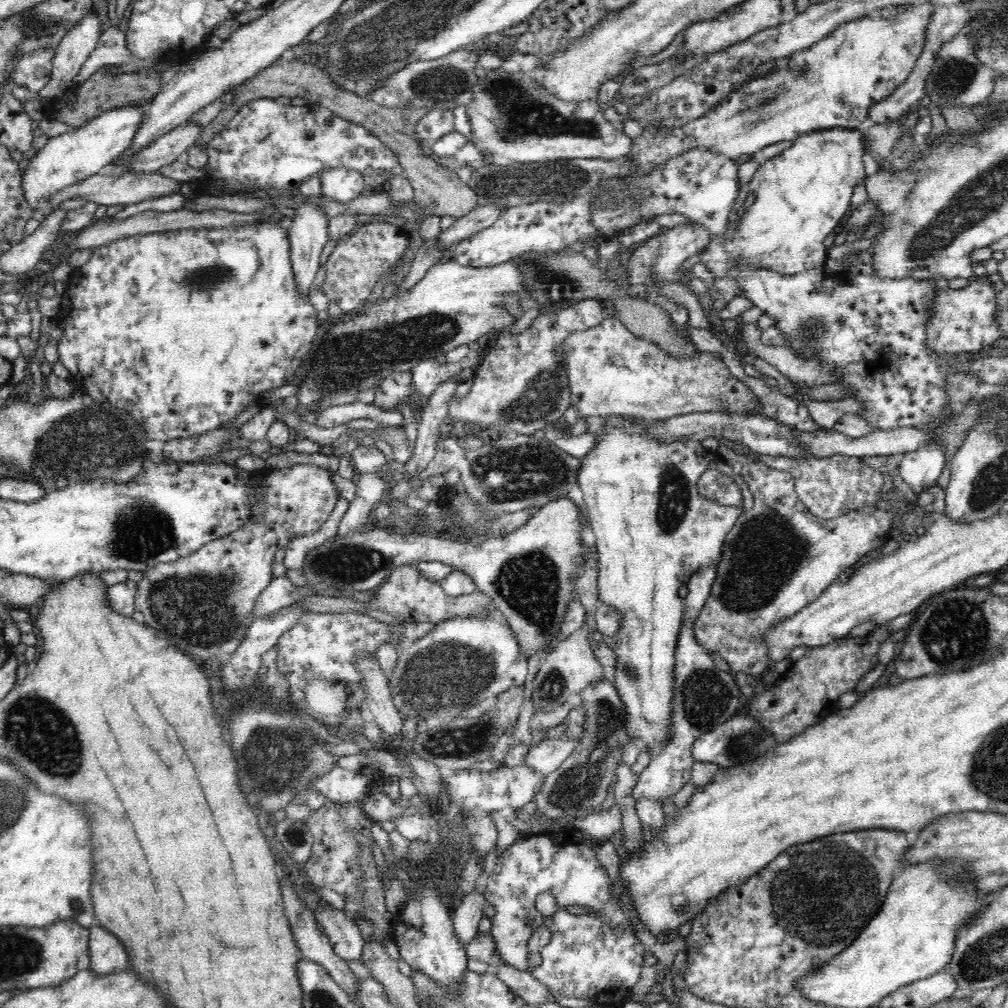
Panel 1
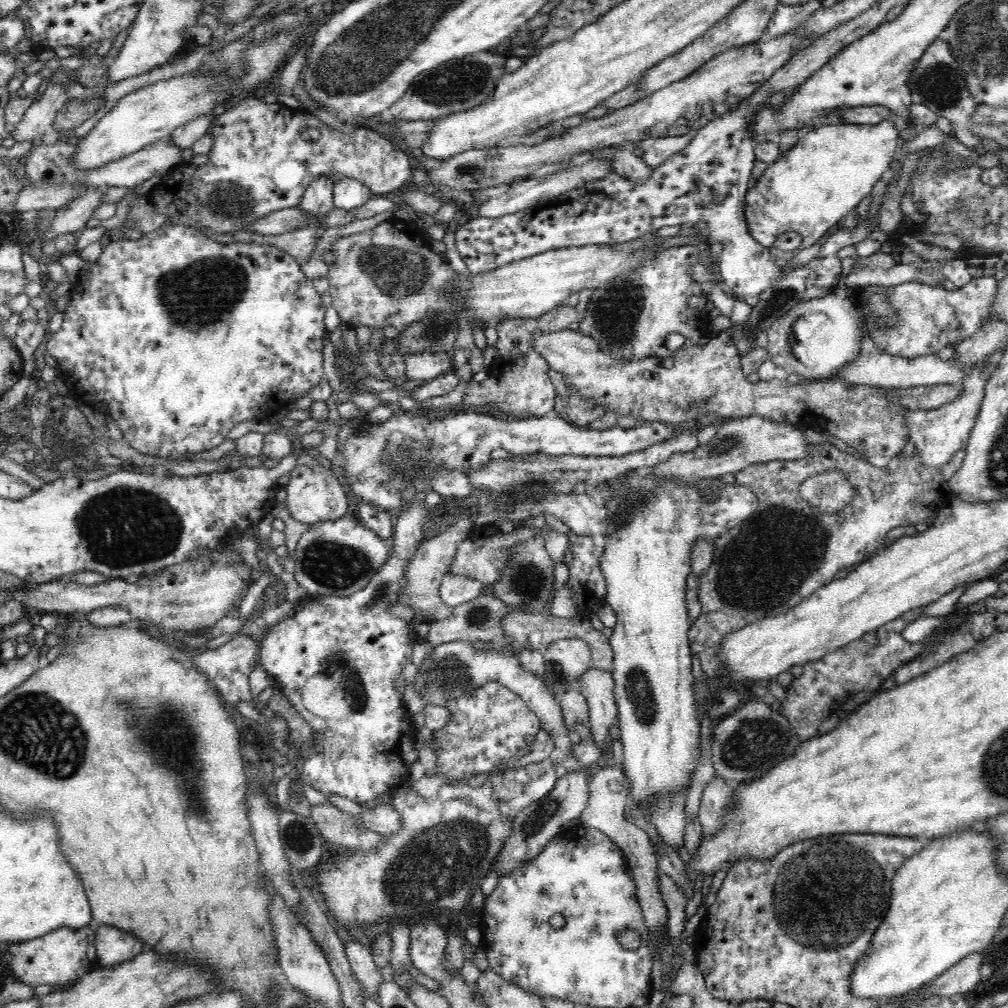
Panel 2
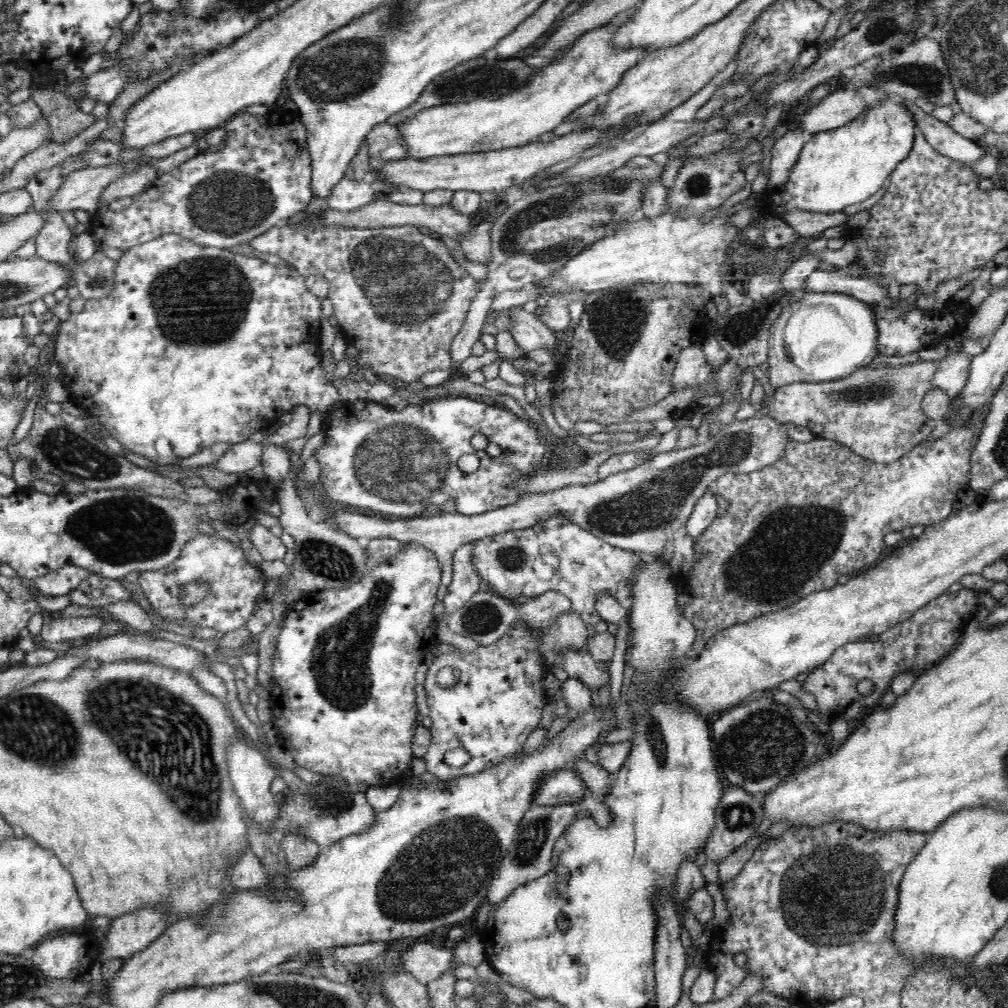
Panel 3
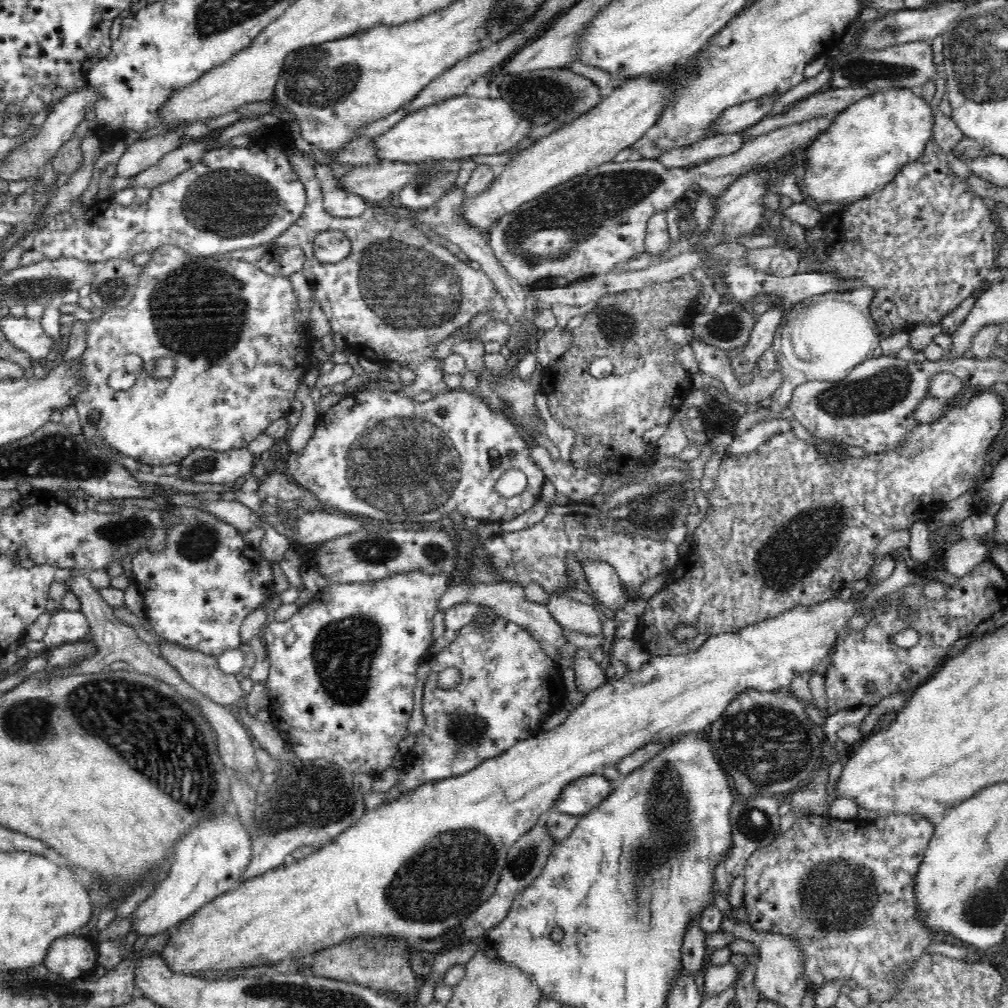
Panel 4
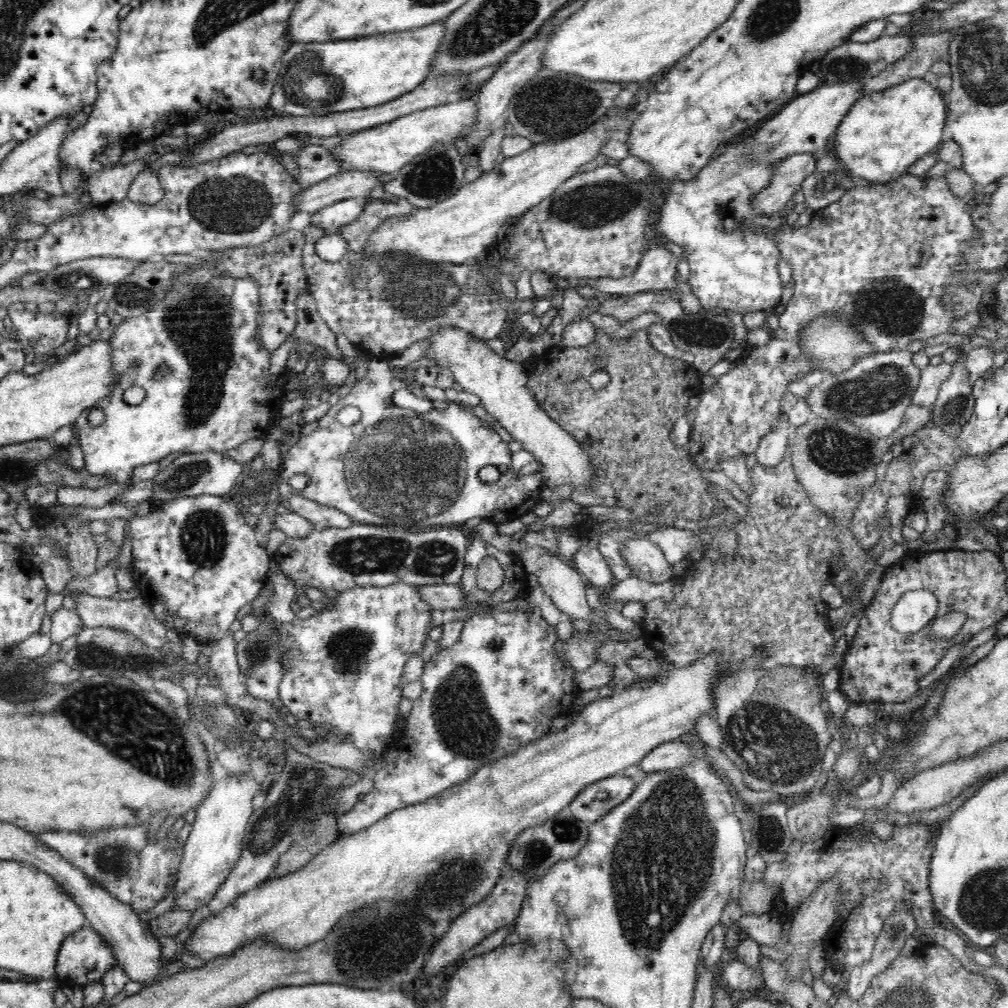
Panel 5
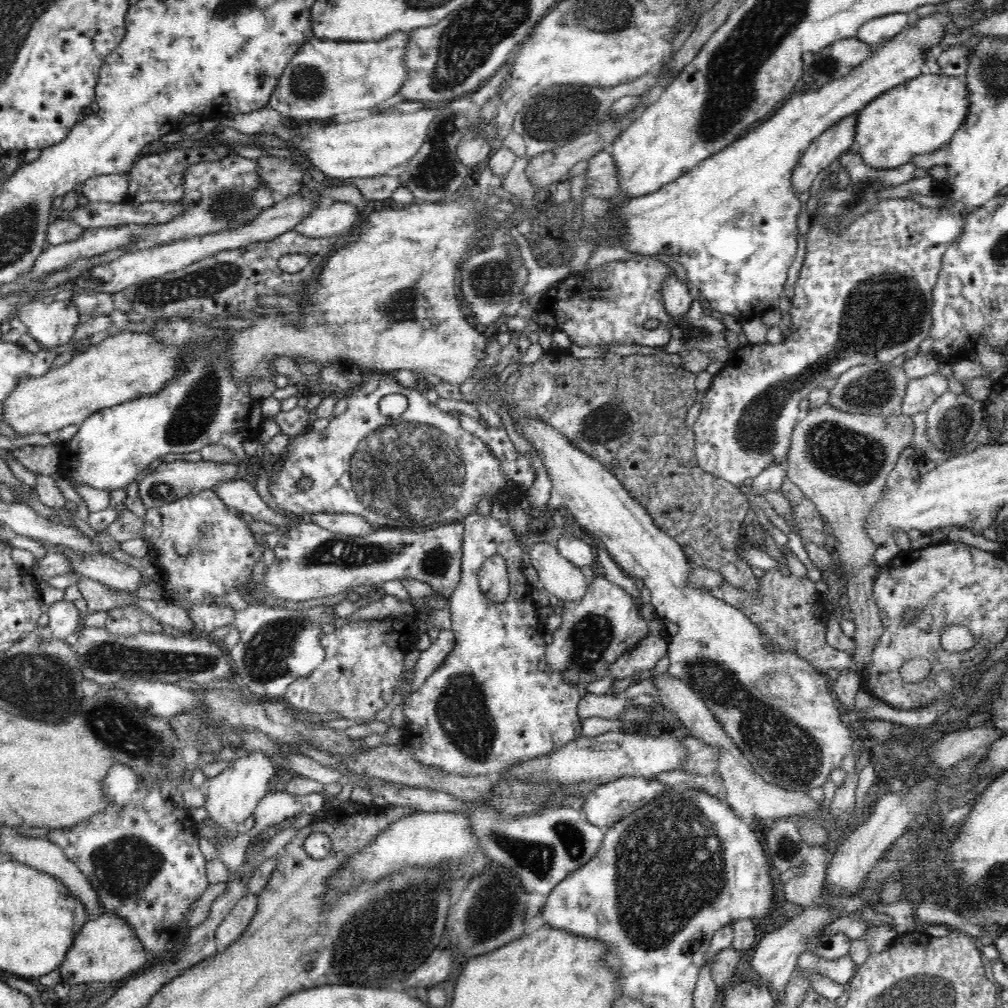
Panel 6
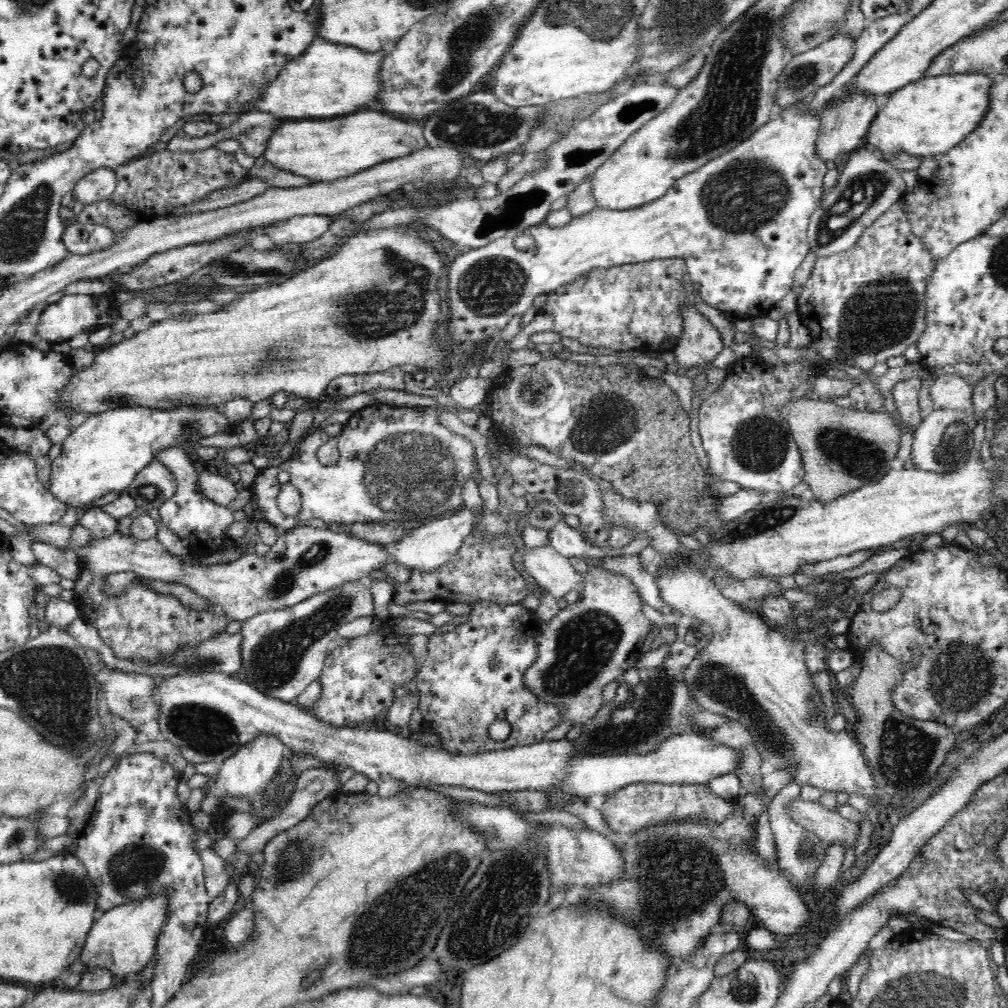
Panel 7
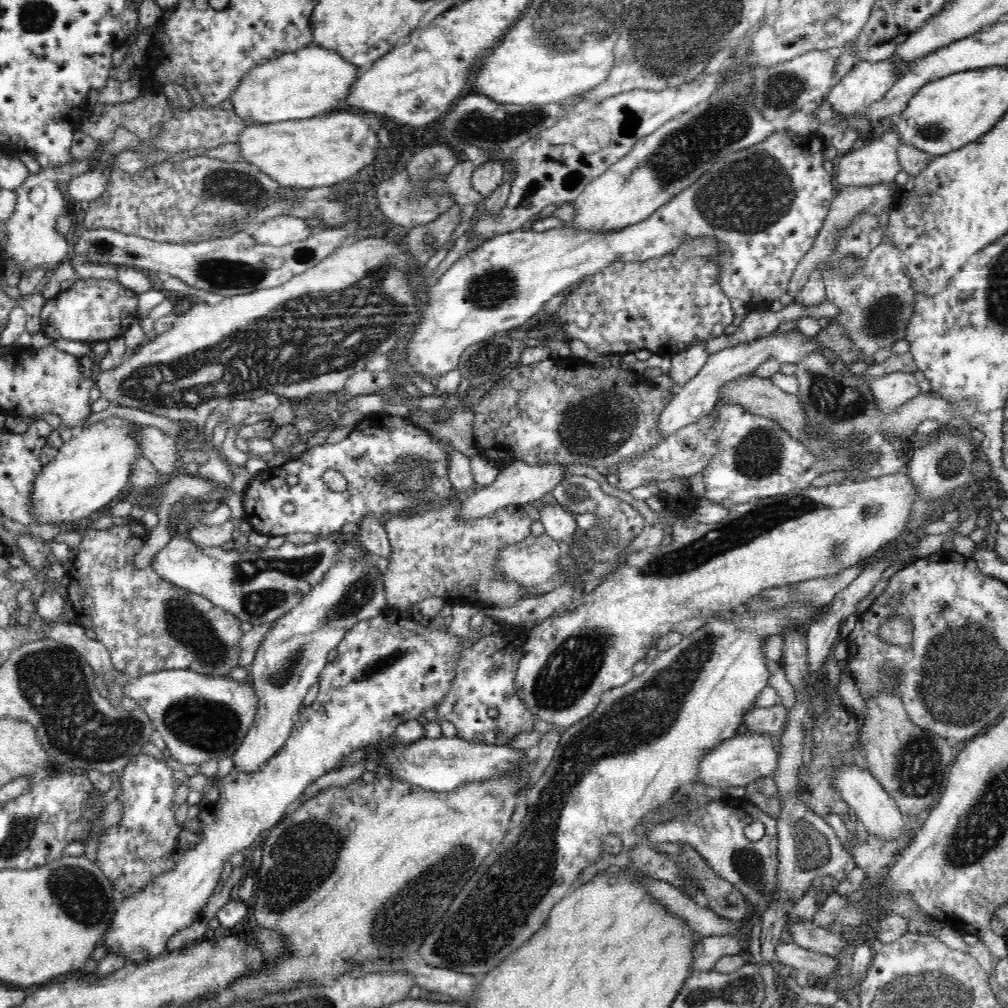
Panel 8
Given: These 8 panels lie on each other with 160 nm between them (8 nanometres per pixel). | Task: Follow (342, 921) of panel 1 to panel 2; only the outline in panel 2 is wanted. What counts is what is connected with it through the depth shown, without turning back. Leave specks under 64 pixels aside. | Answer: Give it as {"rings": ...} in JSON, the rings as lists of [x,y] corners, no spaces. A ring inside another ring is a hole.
{"rings":[[[346,941],[344,952],[357,980],[366,989],[366,993],[379,1003],[378,989],[384,980],[379,967],[374,962],[371,949],[360,942]]]}

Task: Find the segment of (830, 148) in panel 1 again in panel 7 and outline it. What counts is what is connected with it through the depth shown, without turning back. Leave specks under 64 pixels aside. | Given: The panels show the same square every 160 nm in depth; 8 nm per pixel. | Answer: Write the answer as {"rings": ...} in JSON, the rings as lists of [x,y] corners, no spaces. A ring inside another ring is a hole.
{"rings":[[[950,73],[924,76],[894,92],[878,109],[866,140],[871,150],[890,158],[896,154],[934,158],[948,152],[970,134],[989,107],[992,76],[978,73]]]}

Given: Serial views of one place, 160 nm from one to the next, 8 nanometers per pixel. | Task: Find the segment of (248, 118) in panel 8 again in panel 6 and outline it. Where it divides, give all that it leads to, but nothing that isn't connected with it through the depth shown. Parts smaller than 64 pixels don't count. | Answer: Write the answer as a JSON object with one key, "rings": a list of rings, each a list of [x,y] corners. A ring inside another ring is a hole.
{"rings":[[[396,31],[379,41],[320,42],[312,37],[296,51],[286,65],[269,106],[282,116],[301,119],[304,123],[320,119],[332,121],[336,114],[374,108],[398,94],[404,78],[408,78],[408,67],[404,52],[408,46],[409,33]]]}

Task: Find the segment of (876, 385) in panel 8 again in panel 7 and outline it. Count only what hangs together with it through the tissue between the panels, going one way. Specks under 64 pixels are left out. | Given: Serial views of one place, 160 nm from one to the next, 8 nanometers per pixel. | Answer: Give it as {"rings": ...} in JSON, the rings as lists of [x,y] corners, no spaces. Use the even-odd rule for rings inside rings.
{"rings":[[[913,377],[898,381],[891,391],[900,421],[904,421],[908,429],[915,430],[924,420],[920,416],[920,406],[918,405],[920,404],[920,390],[922,390],[922,379]]]}

